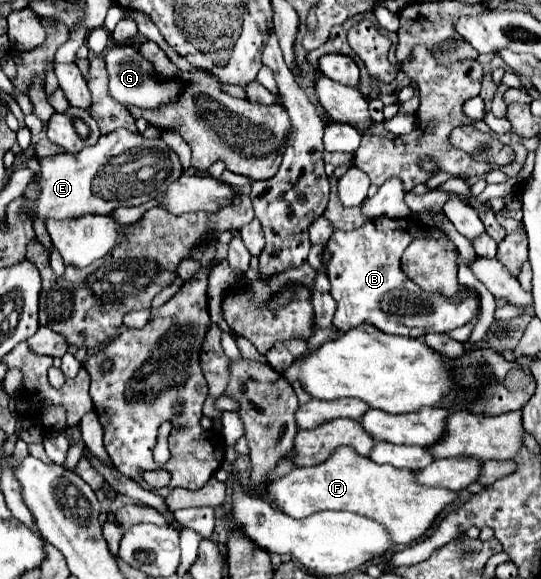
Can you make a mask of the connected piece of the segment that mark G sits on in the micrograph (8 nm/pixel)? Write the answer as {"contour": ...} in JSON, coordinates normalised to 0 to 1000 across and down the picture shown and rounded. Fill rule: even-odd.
{"contour":[[[213,78],[213,81],[198,85],[190,95],[194,95],[198,123],[201,123],[201,157],[205,157],[209,171],[216,171],[224,181],[253,181],[261,188],[290,188],[294,178],[323,174],[342,150],[342,143],[327,133],[320,133],[312,140],[287,136],[279,109],[272,102],[264,102],[246,78]]]}

